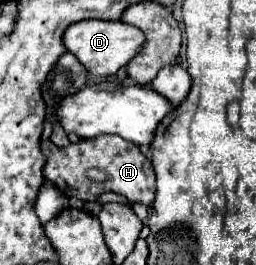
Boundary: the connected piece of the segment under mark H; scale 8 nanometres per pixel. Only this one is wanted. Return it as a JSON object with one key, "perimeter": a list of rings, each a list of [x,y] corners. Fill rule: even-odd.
{"perimeter":[[[97,136],[97,138],[89,138],[89,140],[79,140],[77,144],[69,144],[67,148],[61,148],[61,150],[55,148],[49,140],[45,140],[45,142],[41,142],[41,152],[43,152],[43,156],[47,158],[45,168],[43,168],[45,178],[51,180],[65,196],[77,196],[77,198],[81,198],[81,200],[95,200],[101,192],[117,192],[117,194],[125,196],[131,204],[141,202],[141,204],[147,206],[147,208],[149,208],[149,206],[153,204],[153,200],[155,200],[156,176],[153,171],[153,166],[151,166],[151,160],[147,160],[147,156],[139,150],[137,144],[127,142],[127,140],[119,138],[119,136]],[[93,168],[101,170],[101,172],[107,176],[107,180],[105,180],[105,182],[93,182],[93,180],[87,176],[87,172],[93,170]]]}

